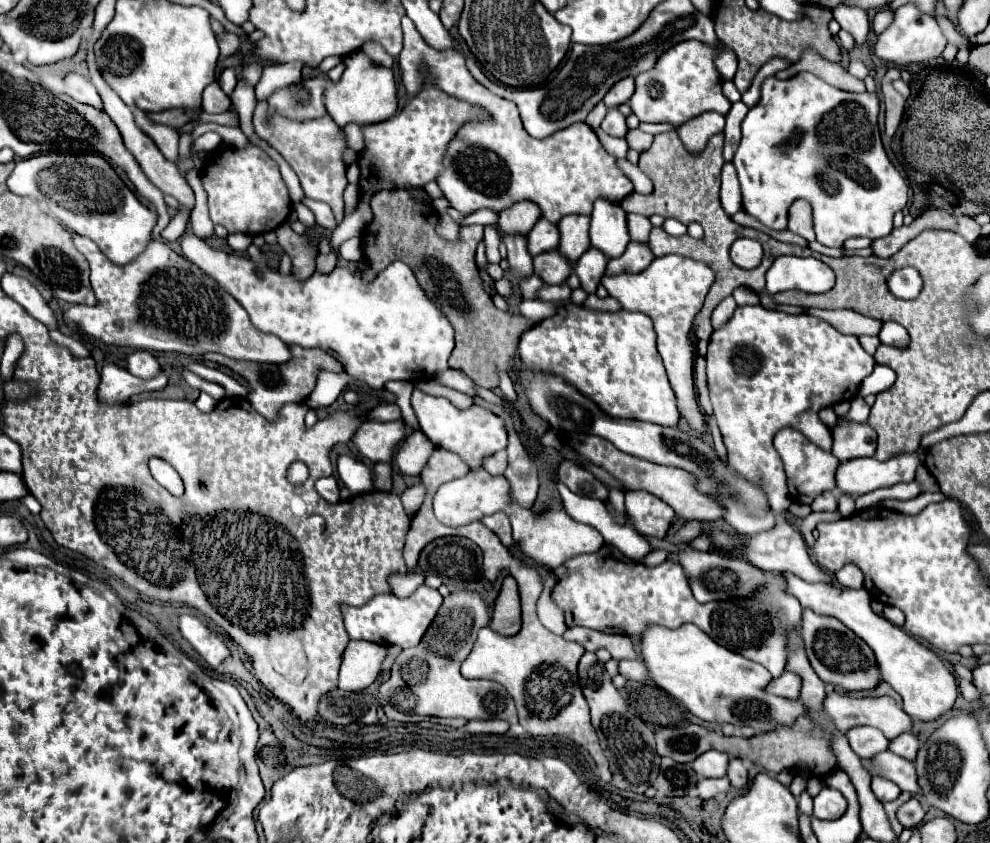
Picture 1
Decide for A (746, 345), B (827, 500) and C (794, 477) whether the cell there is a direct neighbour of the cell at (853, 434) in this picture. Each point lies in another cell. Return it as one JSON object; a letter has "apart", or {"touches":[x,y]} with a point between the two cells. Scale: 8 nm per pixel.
{"A":{"touches":[832,439]},"B":"apart","C":{"touches":[835,456]}}

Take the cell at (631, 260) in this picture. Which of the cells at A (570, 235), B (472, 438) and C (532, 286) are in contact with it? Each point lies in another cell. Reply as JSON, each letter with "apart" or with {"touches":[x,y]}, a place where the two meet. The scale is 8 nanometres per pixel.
{"A":"apart","B":"apart","C":"apart"}

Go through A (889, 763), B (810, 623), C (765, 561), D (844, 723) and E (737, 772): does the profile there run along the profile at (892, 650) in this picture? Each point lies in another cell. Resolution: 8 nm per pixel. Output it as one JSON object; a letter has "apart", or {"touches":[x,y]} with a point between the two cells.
{"A":"apart","B":{"touches":[853,633]},"C":{"touches":[803,578]},"D":{"touches":[907,713]},"E":"apart"}

